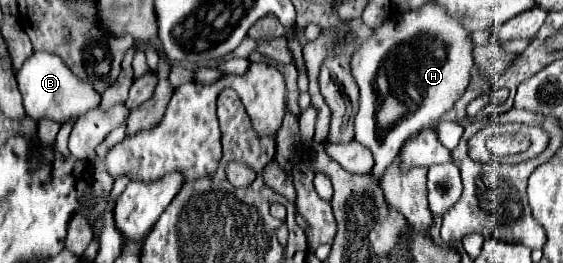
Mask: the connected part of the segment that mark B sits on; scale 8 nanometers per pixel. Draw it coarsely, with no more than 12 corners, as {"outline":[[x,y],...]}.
{"outline":[[49,52],[17,70],[25,114],[61,124],[99,94]]}

